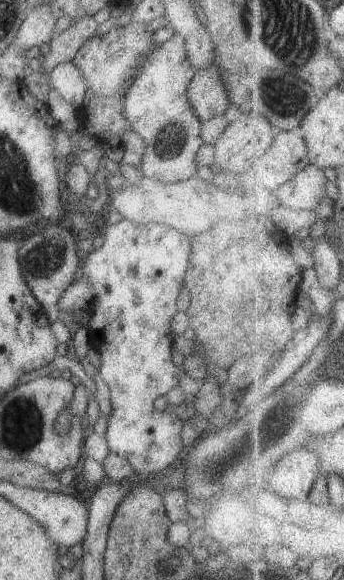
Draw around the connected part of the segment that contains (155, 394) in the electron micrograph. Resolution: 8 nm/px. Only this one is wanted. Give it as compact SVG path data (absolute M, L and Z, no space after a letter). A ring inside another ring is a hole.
M128 218L115 224L101 223L99 232L103 235L103 244L91 249L81 260L81 266L92 291L88 339L100 355L99 377L109 387L111 413L106 419L104 438L109 451L123 457L133 471L157 473L176 463L181 455L179 433L183 421L165 409L157 413L153 406L177 385L179 377L171 359L173 333L169 321L176 313L175 298L180 296L189 265L189 241L183 241L183 234L168 225L138 224Z

